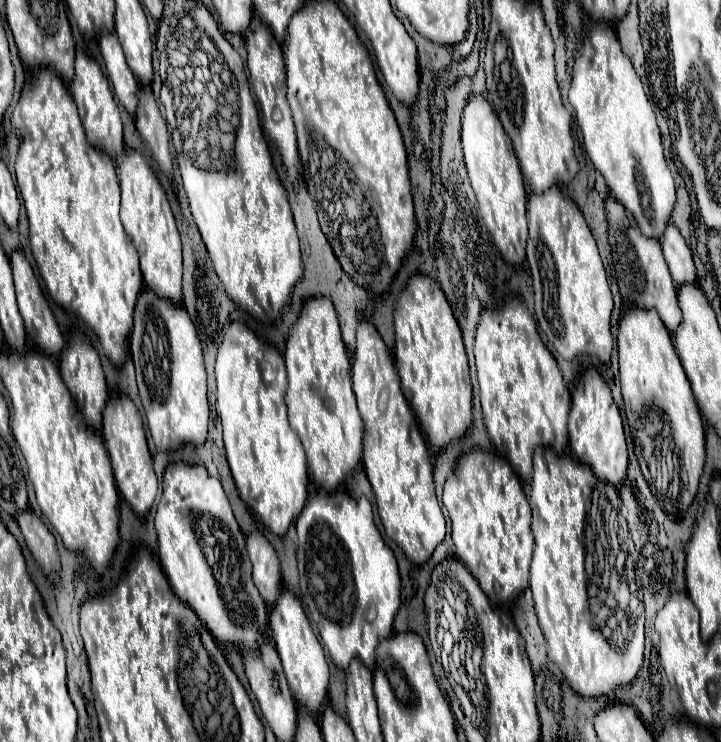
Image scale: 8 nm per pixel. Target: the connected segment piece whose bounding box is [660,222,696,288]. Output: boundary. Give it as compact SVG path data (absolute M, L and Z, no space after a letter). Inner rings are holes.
M668 222L668 228L660 244L662 244L664 258L666 258L666 264L668 264L668 270L676 288L680 288L682 284L694 284L696 268L694 268L692 252L672 222Z

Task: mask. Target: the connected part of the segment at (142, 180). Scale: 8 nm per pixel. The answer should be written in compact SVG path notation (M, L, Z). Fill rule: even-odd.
M124 148L122 156L118 158L118 180L120 180L120 192L122 192L120 220L134 248L138 250L140 270L142 270L146 288L152 290L158 298L170 300L172 304L180 304L182 244L180 244L180 234L166 198L166 192L160 186L156 174L152 172L150 164L136 150L130 150L130 148Z

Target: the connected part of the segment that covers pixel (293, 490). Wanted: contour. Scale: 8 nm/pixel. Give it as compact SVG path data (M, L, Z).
M232 322L216 356L218 402L222 436L238 494L274 534L284 536L304 508L308 468L300 440L286 418L286 370L276 348L260 342L242 322Z

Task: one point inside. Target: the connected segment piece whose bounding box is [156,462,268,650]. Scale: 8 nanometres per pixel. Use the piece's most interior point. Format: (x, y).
(203, 555)

